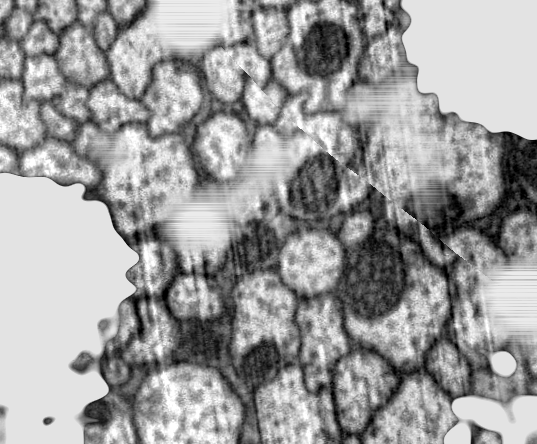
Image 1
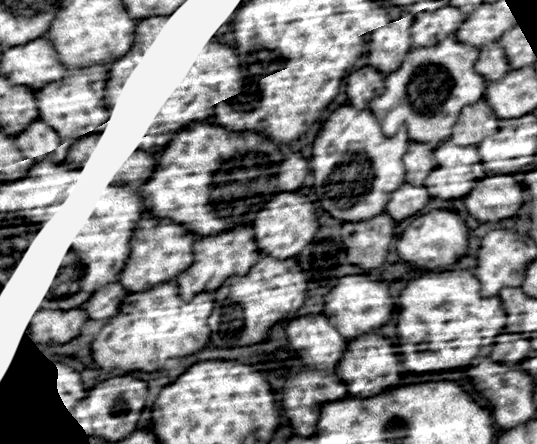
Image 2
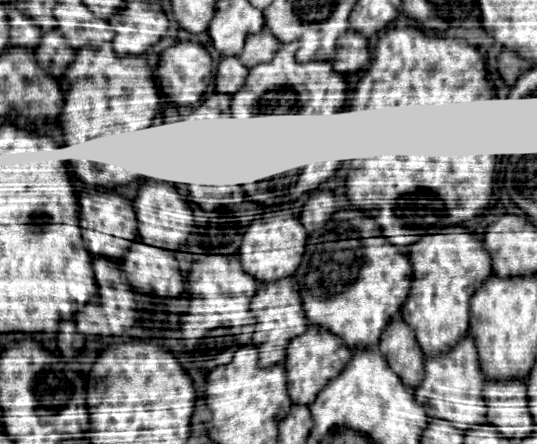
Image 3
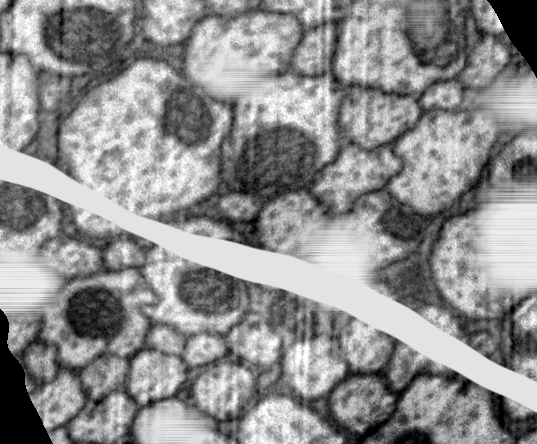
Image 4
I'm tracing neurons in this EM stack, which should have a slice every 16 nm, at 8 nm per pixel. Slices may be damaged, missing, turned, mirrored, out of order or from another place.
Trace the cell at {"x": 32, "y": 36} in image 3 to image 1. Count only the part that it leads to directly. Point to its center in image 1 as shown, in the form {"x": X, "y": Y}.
{"x": 60, "y": 126}

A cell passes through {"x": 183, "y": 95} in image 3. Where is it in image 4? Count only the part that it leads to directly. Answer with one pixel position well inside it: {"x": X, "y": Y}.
{"x": 221, "y": 390}

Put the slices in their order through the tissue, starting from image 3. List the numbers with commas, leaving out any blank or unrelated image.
3, 2, 1, 4

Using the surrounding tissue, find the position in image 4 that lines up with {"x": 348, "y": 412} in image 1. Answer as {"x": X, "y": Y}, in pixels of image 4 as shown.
{"x": 403, "y": 118}

